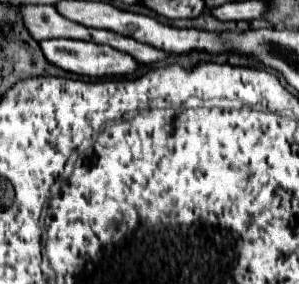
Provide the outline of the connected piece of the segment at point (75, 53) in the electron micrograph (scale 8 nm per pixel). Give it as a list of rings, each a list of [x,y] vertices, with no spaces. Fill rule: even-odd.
[[[57,38],[57,40],[45,40],[41,42],[43,54],[45,58],[67,70],[67,72],[75,72],[81,76],[91,76],[91,78],[103,78],[103,76],[127,76],[127,74],[135,74],[139,68],[139,62],[125,52],[113,50],[111,46],[103,46],[103,44],[95,44],[95,42],[83,42],[83,40],[69,40],[69,38]]]

